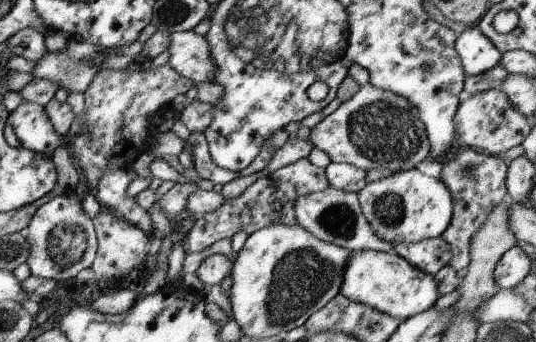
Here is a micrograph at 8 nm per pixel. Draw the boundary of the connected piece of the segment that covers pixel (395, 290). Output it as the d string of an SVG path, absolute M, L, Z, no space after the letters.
M350 251L338 293L350 301L368 305L400 321L426 311L438 299L436 281L432 279L432 275L422 273L392 251Z

